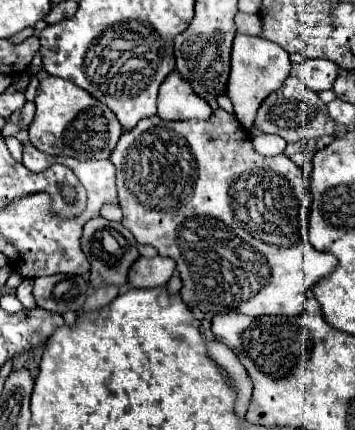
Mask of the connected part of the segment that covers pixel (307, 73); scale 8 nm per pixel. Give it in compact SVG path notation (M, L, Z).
M307 58L303 64L293 66L293 74L301 78L311 90L321 92L333 86L333 80L339 76L339 66L331 60L321 58Z

